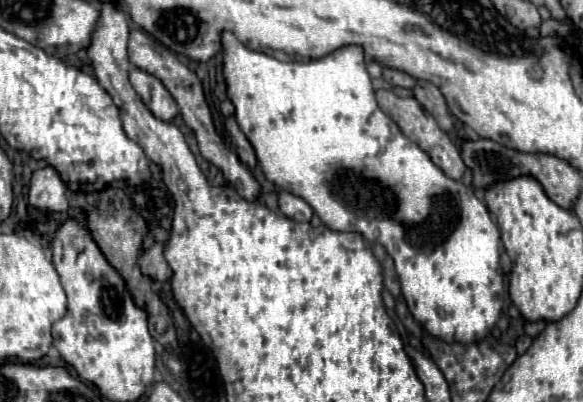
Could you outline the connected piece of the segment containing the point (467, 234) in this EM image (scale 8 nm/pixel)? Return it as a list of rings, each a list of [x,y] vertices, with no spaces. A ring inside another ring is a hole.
[[[223,33],[221,41],[227,95],[235,105],[239,127],[255,147],[265,177],[285,191],[303,197],[329,229],[357,231],[367,241],[381,243],[395,261],[409,311],[433,337],[463,345],[481,341],[495,327],[503,307],[499,229],[473,189],[447,177],[379,109],[371,77],[365,69],[363,49],[343,47],[317,61],[285,63],[261,51],[247,51],[231,33]]]

